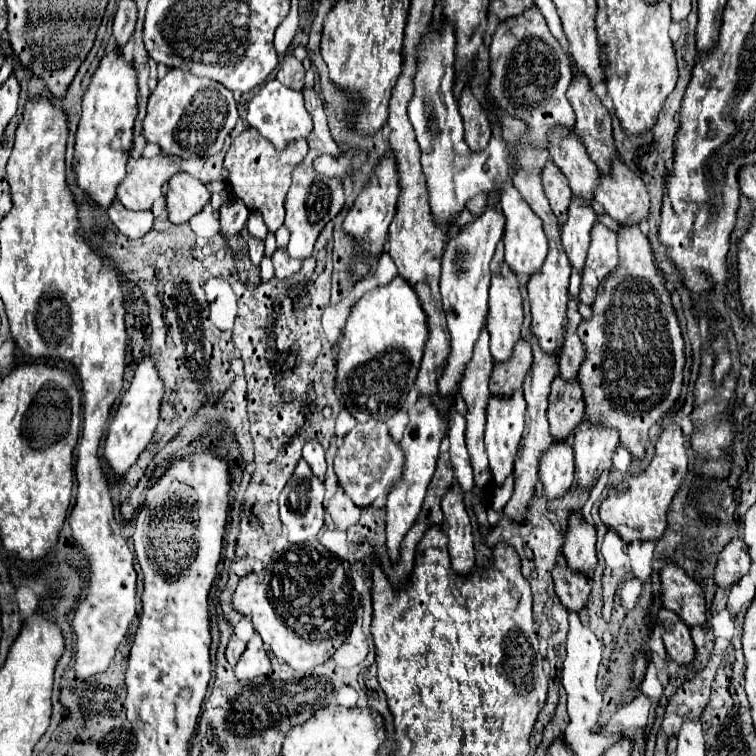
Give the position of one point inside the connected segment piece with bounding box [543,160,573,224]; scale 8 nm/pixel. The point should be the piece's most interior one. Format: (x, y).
(556, 187)

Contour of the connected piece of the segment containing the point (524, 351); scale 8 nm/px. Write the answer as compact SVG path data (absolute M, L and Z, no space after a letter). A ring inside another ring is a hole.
M517 340L513 348L513 356L505 364L493 364L489 390L491 394L511 394L523 386L523 378L529 372L529 364L533 360L531 346L527 340Z

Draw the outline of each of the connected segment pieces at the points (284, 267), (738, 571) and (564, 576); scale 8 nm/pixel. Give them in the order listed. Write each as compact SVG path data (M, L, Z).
M277 248L273 254L273 264L275 264L275 276L277 278L289 278L291 274L299 272L301 260L293 260L285 248Z
M733 538L719 554L717 566L715 566L715 582L721 588L733 586L743 574L749 572L751 566L751 556L749 548L743 540Z
M555 564L553 568L553 582L555 582L555 594L563 602L567 610L579 612L589 598L591 586L585 574L571 570L567 564Z

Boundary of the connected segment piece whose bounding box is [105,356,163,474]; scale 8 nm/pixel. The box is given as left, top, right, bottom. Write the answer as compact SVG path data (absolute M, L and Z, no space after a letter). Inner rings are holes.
M145 356L133 376L133 382L129 386L129 390L125 392L117 414L109 426L107 432L107 440L105 440L105 460L107 464L117 472L117 474L125 474L129 470L129 466L133 466L139 458L139 454L147 448L147 444L153 438L155 426L159 422L159 406L161 406L161 396L163 396L163 380L157 374L155 362L151 356Z

